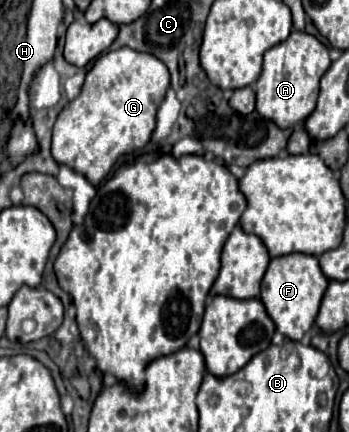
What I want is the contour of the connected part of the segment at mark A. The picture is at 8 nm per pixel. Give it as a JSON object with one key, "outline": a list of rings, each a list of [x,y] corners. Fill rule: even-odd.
{"outline":[[[293,30],[287,40],[275,44],[265,52],[263,72],[253,84],[257,92],[257,112],[271,118],[279,128],[291,128],[303,122],[315,108],[319,94],[319,80],[331,66],[327,46],[307,32]]]}

